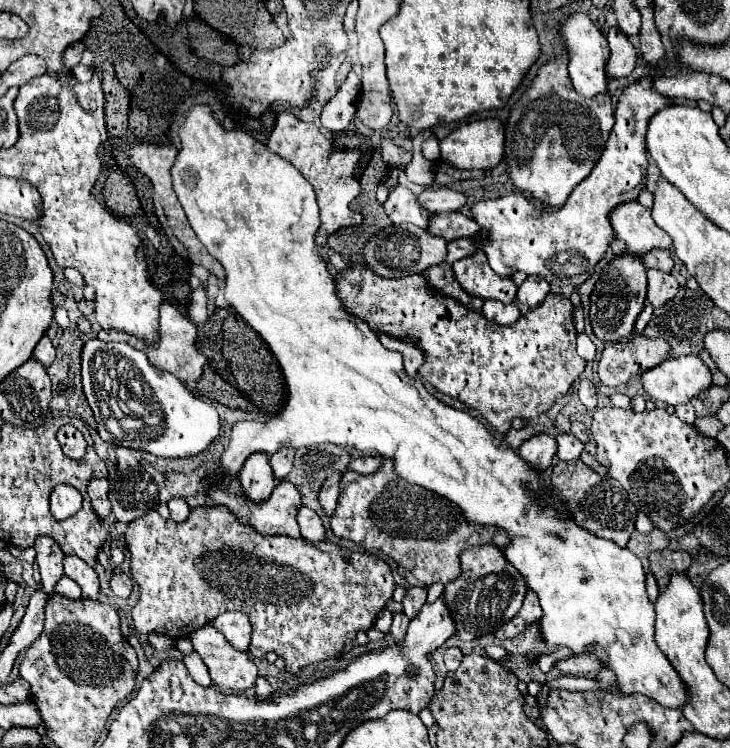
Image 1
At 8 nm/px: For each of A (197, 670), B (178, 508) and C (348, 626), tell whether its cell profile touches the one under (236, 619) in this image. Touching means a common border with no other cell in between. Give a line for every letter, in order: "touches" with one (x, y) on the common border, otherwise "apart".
A: apart
B: apart
C: touches (248, 620)

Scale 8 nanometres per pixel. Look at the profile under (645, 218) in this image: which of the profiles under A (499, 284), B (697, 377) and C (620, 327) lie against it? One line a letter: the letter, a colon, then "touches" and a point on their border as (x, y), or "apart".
A: apart
B: apart
C: touches (633, 254)

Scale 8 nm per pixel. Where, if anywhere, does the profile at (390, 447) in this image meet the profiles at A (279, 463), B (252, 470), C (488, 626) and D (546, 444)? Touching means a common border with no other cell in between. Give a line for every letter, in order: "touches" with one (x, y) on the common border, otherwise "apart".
A: touches (282, 449)
B: touches (249, 457)
C: touches (515, 568)
D: touches (527, 462)

